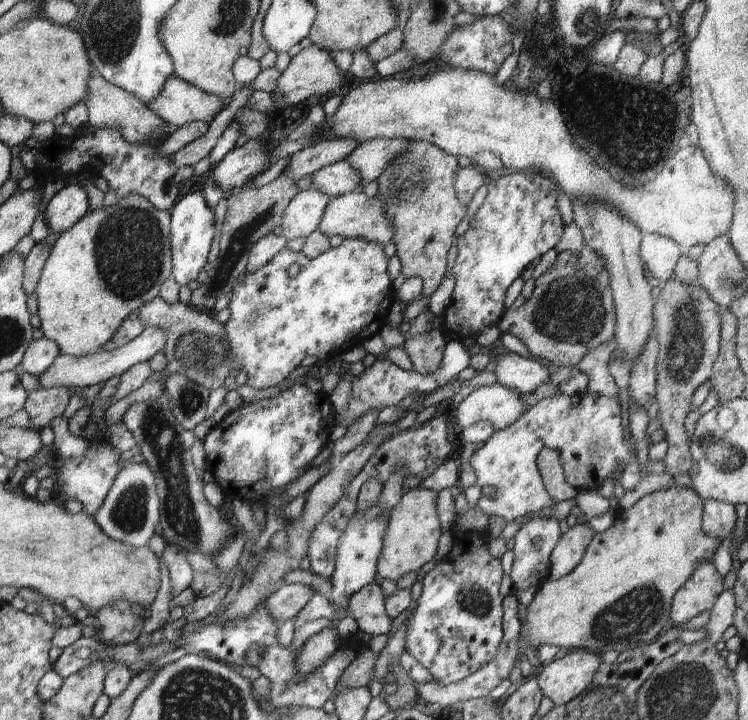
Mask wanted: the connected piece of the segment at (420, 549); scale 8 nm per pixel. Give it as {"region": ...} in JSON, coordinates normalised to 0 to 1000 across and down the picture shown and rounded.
{"region":[[[556,676],[543,683],[527,703],[519,719],[519,733],[511,744],[511,764],[504,778],[504,797],[512,804],[532,806],[540,797],[556,796],[580,775],[590,743],[586,722],[586,685],[582,681]]]}

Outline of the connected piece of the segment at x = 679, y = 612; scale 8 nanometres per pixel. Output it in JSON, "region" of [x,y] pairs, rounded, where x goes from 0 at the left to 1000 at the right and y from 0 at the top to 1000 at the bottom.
{"region":[[[941,778],[930,786],[925,800],[904,821],[896,844],[900,868],[920,864],[941,847],[951,847],[965,822],[968,801],[952,781]]]}

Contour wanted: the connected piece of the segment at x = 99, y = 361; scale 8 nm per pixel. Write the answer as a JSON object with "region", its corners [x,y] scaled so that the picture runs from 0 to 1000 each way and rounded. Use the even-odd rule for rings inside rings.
{"region":[[[198,453],[193,457],[193,461],[180,469],[175,476],[168,478],[168,481],[162,481],[160,483],[154,483],[150,488],[131,488],[128,492],[118,492],[115,494],[91,494],[80,490],[70,508],[56,519],[51,522],[53,540],[70,539],[70,538],[88,538],[100,539],[102,543],[115,539],[115,536],[126,536],[134,531],[142,531],[147,528],[150,522],[162,522],[176,507],[184,506],[187,503],[197,503],[206,494],[211,492],[221,481],[222,475],[222,461],[211,453]]]}

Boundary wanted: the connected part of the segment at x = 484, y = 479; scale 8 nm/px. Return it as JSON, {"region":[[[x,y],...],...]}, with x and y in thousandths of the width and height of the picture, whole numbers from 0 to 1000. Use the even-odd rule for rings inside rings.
{"region":[[[783,544],[727,553],[703,569],[684,592],[662,597],[647,619],[635,626],[627,643],[638,661],[636,672],[660,682],[660,711],[679,726],[741,700],[717,644],[726,622],[746,628],[757,669],[774,682],[798,682],[813,664],[826,671],[829,651],[833,657],[853,625],[849,611],[834,597],[830,578],[826,551]]]}

